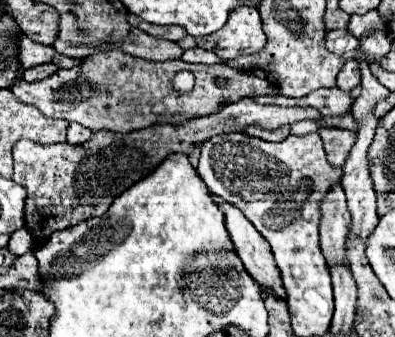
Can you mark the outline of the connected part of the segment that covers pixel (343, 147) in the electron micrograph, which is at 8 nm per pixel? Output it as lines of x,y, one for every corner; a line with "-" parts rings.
320,128
318,134
324,140
328,162
332,162
332,166
336,168
342,168
356,142
356,134
350,130
338,130
338,128

